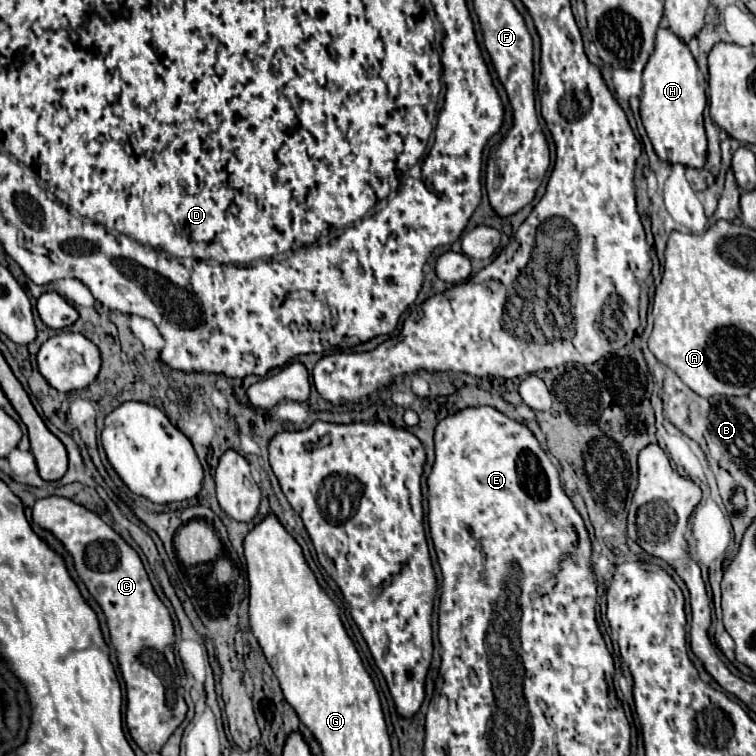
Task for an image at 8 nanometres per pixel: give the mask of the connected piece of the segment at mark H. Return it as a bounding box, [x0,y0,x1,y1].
[641,28,707,168]

